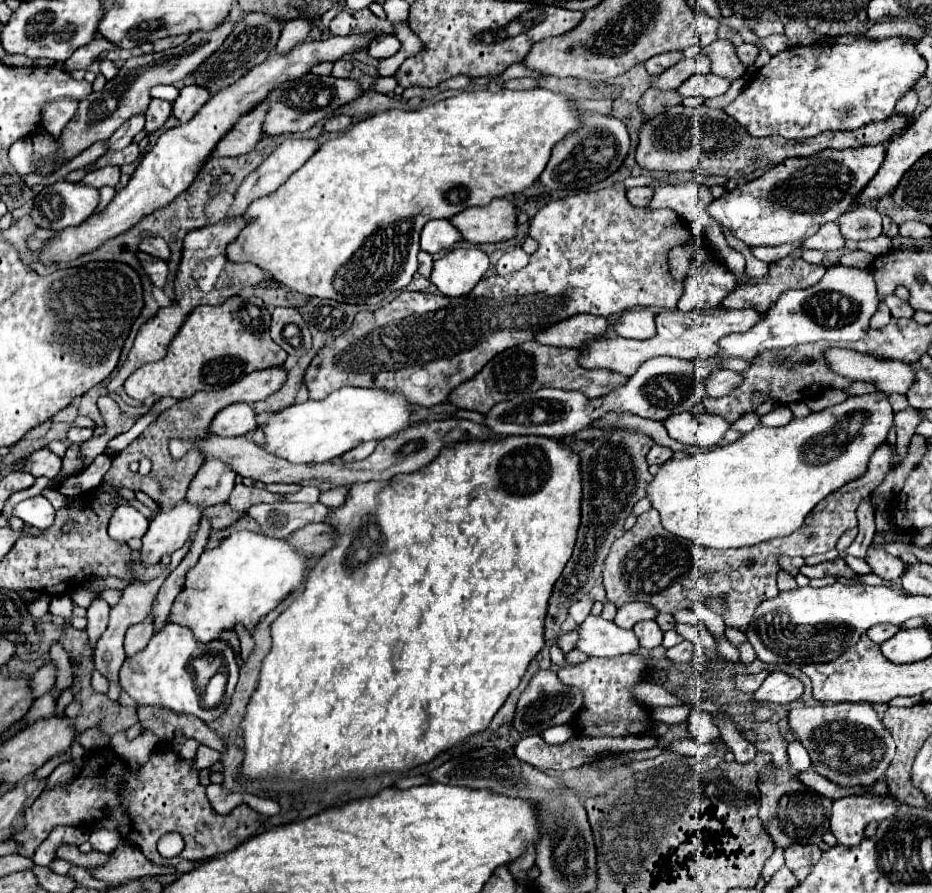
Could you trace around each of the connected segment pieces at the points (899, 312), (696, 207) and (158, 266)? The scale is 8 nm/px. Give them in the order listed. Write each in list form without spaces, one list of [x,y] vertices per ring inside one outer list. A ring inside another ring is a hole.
[[[886,295],[884,303],[888,305],[888,309],[890,309],[890,313],[894,317],[912,317],[914,315],[914,309],[906,301],[902,301],[900,297],[896,297],[896,295]]]
[[[688,181],[682,185],[664,185],[658,187],[654,193],[654,199],[650,201],[650,209],[668,207],[678,213],[678,217],[684,217],[688,221],[696,221],[704,227],[714,225],[714,219],[706,215],[706,207],[712,201],[710,187],[698,181]]]
[[[138,253],[138,259],[140,259],[146,275],[150,277],[152,285],[164,287],[166,285],[166,277],[168,277],[168,265],[166,265],[166,261],[162,261],[158,257],[152,257],[152,255],[146,255],[146,253]]]

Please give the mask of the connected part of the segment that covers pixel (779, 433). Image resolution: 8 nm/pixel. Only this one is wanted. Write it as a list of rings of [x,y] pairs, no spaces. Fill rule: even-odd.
[[[874,391],[850,397],[804,419],[792,419],[784,427],[770,429],[758,423],[750,433],[730,445],[695,453],[684,459],[666,461],[648,485],[646,497],[660,513],[664,529],[702,547],[736,549],[776,537],[786,537],[804,523],[814,505],[830,495],[830,491],[836,491],[842,487],[842,483],[862,475],[866,469],[866,459],[870,459],[874,449],[886,441],[886,435],[892,427],[892,417],[894,411],[890,407],[888,395]]]

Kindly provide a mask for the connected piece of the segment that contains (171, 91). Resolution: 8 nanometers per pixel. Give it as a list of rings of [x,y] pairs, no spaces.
[[[156,85],[150,89],[152,99],[164,99],[164,101],[174,101],[178,97],[178,89],[174,85]]]

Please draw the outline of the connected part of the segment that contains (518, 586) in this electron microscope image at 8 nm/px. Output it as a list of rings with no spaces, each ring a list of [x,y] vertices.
[[[512,435],[512,437],[500,437],[500,439],[486,439],[486,441],[470,441],[470,443],[454,443],[452,447],[442,447],[438,459],[434,459],[432,463],[428,463],[428,467],[422,467],[410,475],[396,475],[390,481],[382,481],[382,483],[358,483],[352,485],[348,491],[348,497],[344,501],[344,505],[330,509],[330,513],[326,515],[324,523],[330,523],[334,527],[336,537],[334,537],[334,547],[328,549],[312,567],[312,571],[308,573],[304,591],[278,615],[278,619],[272,623],[272,649],[266,655],[264,663],[262,663],[262,671],[260,671],[260,683],[258,689],[254,691],[246,717],[242,721],[242,729],[244,729],[244,767],[242,767],[242,775],[258,779],[306,779],[306,781],[322,781],[322,779],[340,779],[340,777],[366,777],[366,775],[380,775],[386,771],[408,771],[416,765],[428,763],[432,761],[440,751],[450,749],[452,745],[456,745],[458,741],[470,737],[472,733],[484,731],[490,725],[490,719],[496,715],[498,707],[502,707],[502,703],[506,701],[506,697],[510,695],[510,691],[514,691],[522,679],[522,675],[526,673],[530,661],[536,657],[536,653],[542,649],[544,645],[544,617],[546,617],[546,607],[548,607],[548,597],[552,593],[552,587],[556,583],[556,579],[560,577],[560,573],[564,571],[574,543],[576,543],[576,535],[578,535],[578,527],[580,527],[580,503],[582,503],[582,475],[580,475],[580,457],[566,447],[560,439],[550,439],[550,437],[540,437],[540,435]]]

